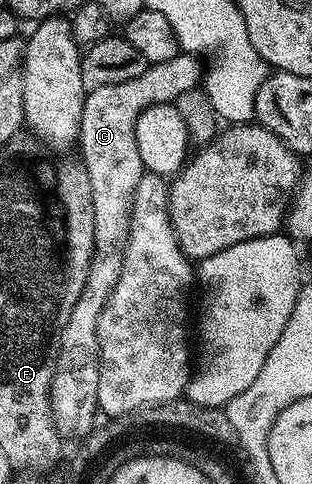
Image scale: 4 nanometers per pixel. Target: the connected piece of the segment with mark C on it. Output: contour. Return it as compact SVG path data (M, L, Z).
M178 53L170 60L162 60L148 65L142 76L134 76L134 80L126 80L122 84L106 84L106 88L94 88L84 95L84 107L80 117L79 161L84 163L90 176L90 192L94 192L94 248L92 263L86 276L86 284L70 312L70 320L66 320L66 328L62 328L62 344L58 352L58 364L54 372L54 380L50 392L52 419L61 439L83 439L97 425L98 419L98 384L100 383L100 341L98 340L98 322L108 302L110 292L114 292L114 284L118 284L118 276L122 276L124 263L124 246L128 243L130 220L132 219L132 201L138 188L138 180L146 173L142 164L142 156L138 156L138 140L136 125L138 116L148 106L166 106L175 103L182 92L197 89L202 82L202 62L197 55Z

